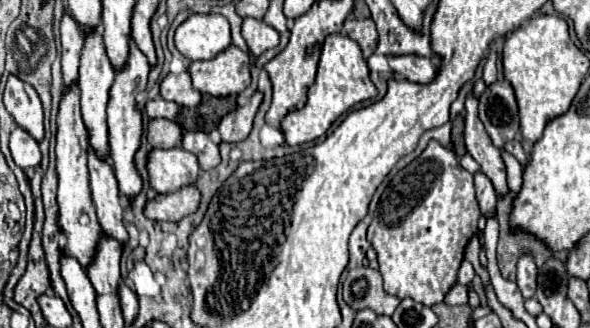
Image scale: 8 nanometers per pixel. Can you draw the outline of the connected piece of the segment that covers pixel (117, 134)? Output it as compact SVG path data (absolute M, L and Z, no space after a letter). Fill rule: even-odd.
M129 39L129 57L127 63L117 69L115 81L109 91L109 103L107 103L107 125L109 125L109 151L111 151L111 161L115 169L115 177L119 181L119 191L131 199L141 191L141 177L135 171L133 165L133 155L139 149L139 139L141 139L141 115L135 109L135 97L139 91L145 89L147 85L147 75L149 75L149 61L145 53L135 45L133 39Z

